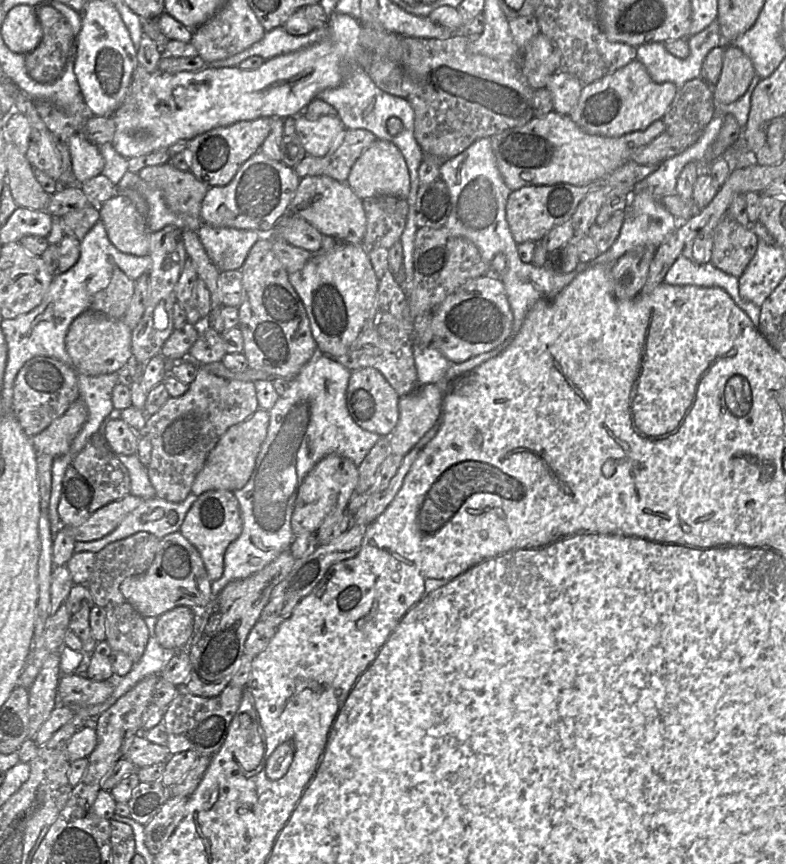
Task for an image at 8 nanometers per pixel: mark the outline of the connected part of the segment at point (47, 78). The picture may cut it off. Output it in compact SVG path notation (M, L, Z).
M41 6L37 16L43 37L38 47L26 54L26 69L33 80L53 83L65 70L74 35L68 20L52 6Z

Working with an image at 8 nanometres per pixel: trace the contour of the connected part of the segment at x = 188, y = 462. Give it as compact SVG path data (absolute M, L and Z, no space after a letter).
M199 367L186 393L170 397L156 414L147 417L143 434L152 445L148 477L155 496L173 503L184 501L220 437L232 425L248 419L258 408L254 382L225 379Z

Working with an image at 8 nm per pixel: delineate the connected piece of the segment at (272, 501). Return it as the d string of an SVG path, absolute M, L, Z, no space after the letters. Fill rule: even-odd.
M324 354L309 360L289 381L286 392L279 396L269 412L267 435L256 458L253 473L246 485L233 492L238 501L243 528L224 554L224 570L220 579L211 582L212 596L217 596L230 582L250 577L290 549L294 540L291 517L299 487L305 476L325 456L338 454L350 459L357 467L362 463L380 435L362 429L351 417L347 407L347 388L351 371Z

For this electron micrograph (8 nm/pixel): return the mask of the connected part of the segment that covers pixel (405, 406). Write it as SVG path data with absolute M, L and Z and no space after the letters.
M436 384L420 385L414 392L399 399L399 420L389 435L390 453L406 455L434 426L442 413L443 393Z

